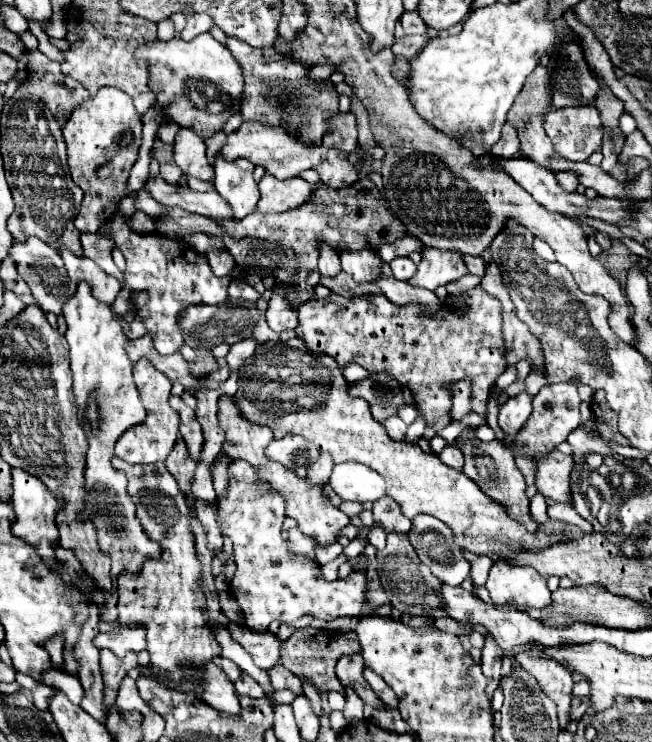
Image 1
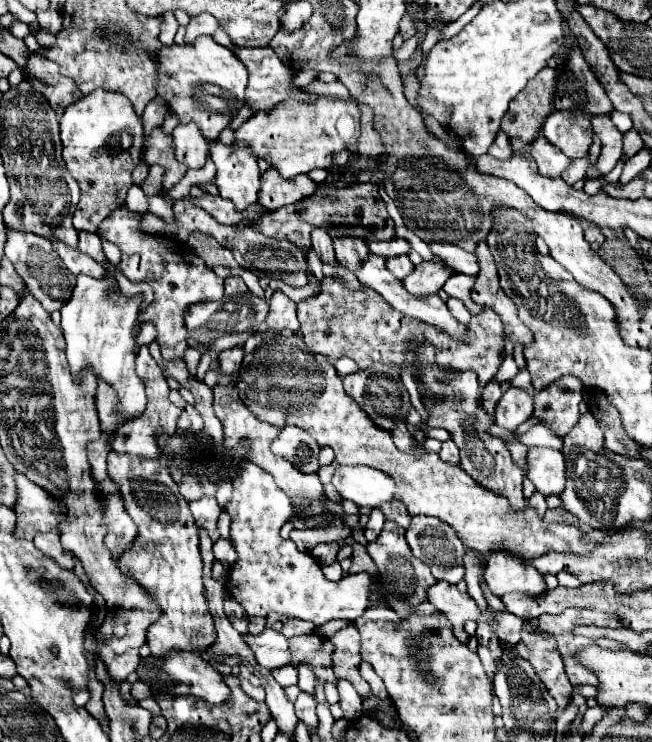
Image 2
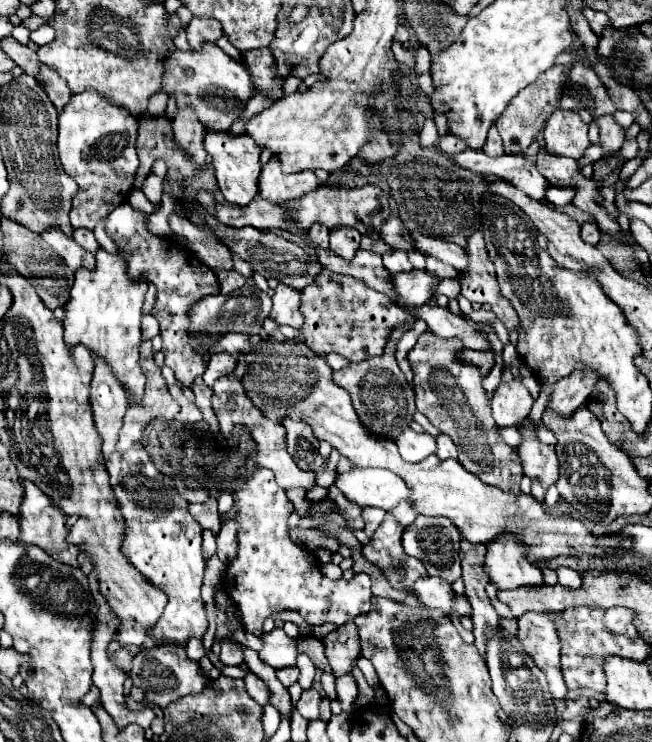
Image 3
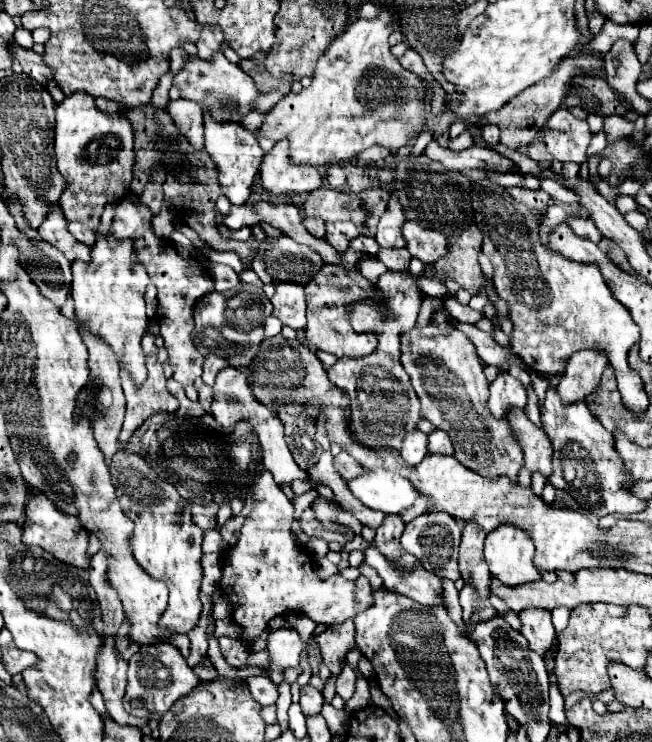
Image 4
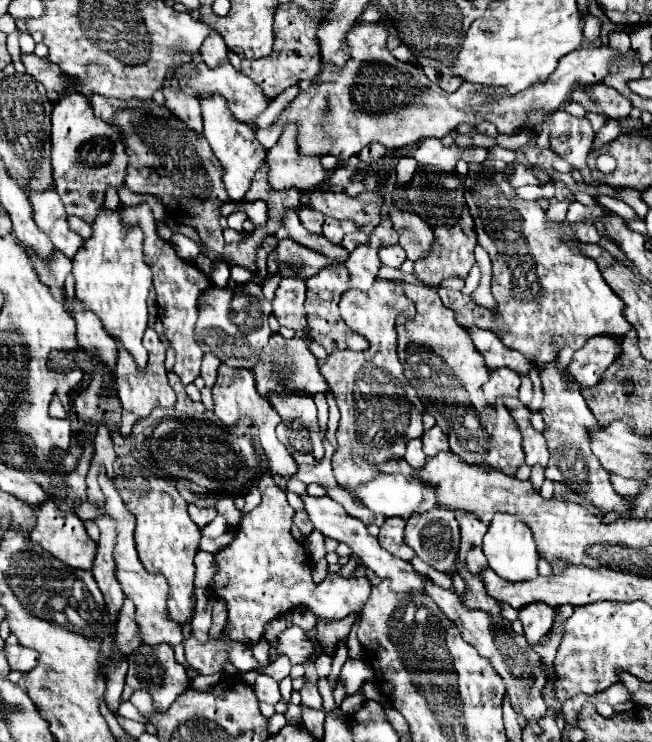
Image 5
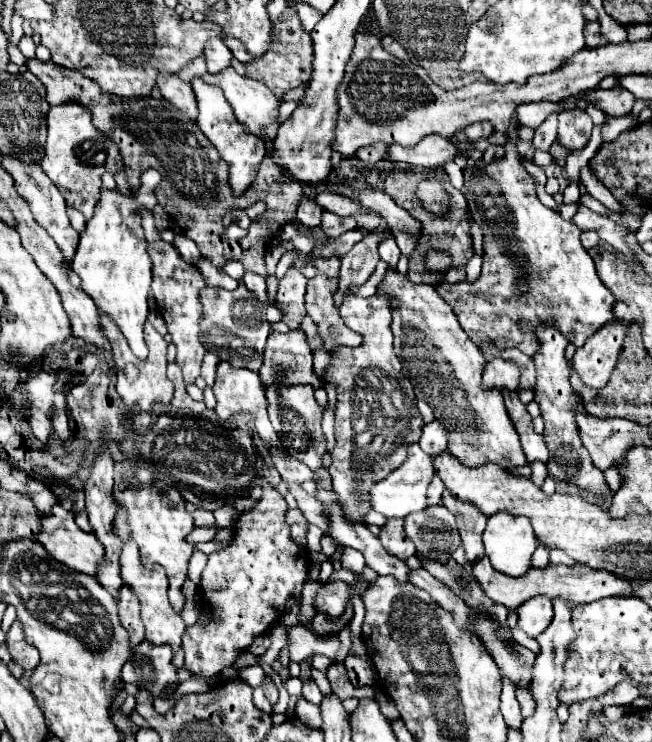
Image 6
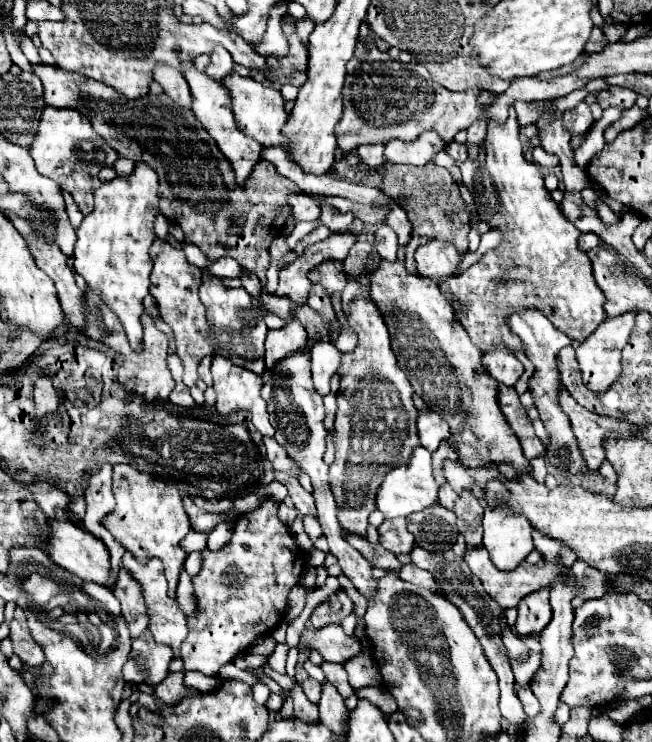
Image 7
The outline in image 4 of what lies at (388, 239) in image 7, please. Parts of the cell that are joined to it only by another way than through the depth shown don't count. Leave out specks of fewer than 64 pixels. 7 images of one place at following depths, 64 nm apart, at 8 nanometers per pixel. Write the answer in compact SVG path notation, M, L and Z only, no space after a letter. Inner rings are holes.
M380 248L378 260L388 268L388 270L408 270L408 264L412 260L410 252L406 248Z

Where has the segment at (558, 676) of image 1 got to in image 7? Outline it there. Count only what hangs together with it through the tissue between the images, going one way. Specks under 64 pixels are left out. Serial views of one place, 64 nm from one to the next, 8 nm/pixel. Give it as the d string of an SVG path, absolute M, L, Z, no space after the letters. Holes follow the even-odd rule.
M540 588L538 592L532 592L530 596L524 596L520 600L516 632L518 634L542 632L548 626L550 616L552 616L552 608L548 602L548 590Z

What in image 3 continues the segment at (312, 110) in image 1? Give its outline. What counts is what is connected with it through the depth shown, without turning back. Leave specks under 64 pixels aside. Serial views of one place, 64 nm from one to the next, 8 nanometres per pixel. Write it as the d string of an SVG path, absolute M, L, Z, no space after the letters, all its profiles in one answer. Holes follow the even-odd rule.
M260 48L260 50L246 52L244 62L248 64L248 70L254 80L256 90L266 92L272 98L280 98L282 80L276 80L276 68L274 68L274 60L272 60L270 50Z

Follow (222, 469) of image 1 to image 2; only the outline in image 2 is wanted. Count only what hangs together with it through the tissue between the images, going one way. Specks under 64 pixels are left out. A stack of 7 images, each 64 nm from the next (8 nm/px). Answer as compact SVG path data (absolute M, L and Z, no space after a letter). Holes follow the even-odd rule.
M220 482L218 490L216 490L216 500L218 500L220 508L226 508L228 500L230 500L230 494L232 494L232 484L230 482Z

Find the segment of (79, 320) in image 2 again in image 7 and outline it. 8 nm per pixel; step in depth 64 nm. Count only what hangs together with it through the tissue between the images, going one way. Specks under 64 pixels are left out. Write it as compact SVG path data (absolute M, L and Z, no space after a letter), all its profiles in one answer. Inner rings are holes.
M136 162L132 174L102 182L102 186L94 192L94 198L94 210L76 230L78 240L74 246L74 270L88 282L92 290L102 294L102 300L120 318L130 346L140 350L140 316L144 312L142 300L148 294L152 270L152 258L148 250L156 240L154 218L160 202L158 174L148 164Z

